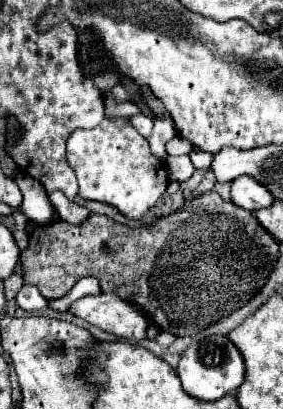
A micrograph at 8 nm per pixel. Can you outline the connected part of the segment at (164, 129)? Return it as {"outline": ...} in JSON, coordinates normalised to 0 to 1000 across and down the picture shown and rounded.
{"outline":[[[551,289],[548,315],[527,335],[527,355],[541,379],[555,379],[555,389],[583,394],[590,389],[590,369],[583,369],[583,350],[622,330],[622,318],[604,289]]]}

